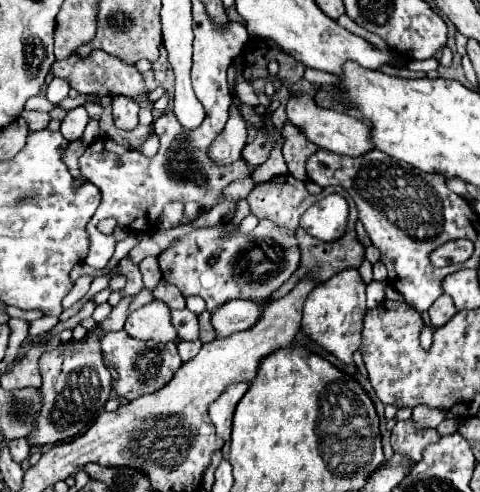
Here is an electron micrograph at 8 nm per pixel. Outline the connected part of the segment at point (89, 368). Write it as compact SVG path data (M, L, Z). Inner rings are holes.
M99 332L79 340L75 348L57 346L45 352L39 360L39 366L43 376L43 386L39 390L41 410L35 418L31 436L27 436L31 448L53 446L83 434L111 396L111 374L105 368L103 356L99 352Z

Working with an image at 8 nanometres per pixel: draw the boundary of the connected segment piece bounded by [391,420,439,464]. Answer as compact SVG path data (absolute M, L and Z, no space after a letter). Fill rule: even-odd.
M411 420L397 422L391 432L391 446L393 452L399 452L401 456L407 456L411 464L417 464L421 460L421 450L427 444L433 444L439 440L437 430L417 430Z

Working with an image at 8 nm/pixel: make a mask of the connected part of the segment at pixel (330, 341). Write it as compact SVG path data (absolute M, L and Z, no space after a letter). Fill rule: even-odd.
M345 270L335 274L331 280L319 284L305 300L301 330L321 348L337 356L347 366L355 366L353 352L361 346L361 330L363 316L367 312L365 306L365 284L357 270Z

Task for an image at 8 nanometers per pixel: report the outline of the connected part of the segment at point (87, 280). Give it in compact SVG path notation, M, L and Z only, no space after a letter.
M83 274L83 276L75 282L73 290L63 298L63 308L71 308L77 300L81 300L81 298L87 294L87 290L89 290L89 286L91 286L93 280L95 280L95 276L91 276L91 274Z

